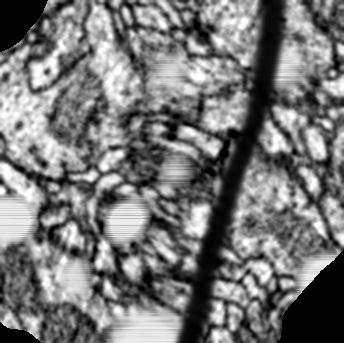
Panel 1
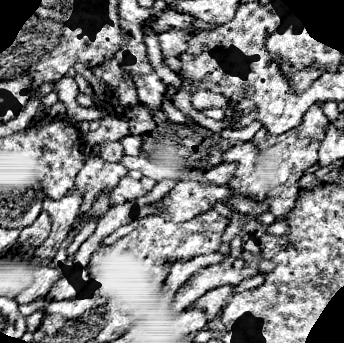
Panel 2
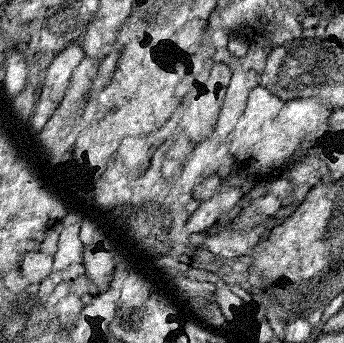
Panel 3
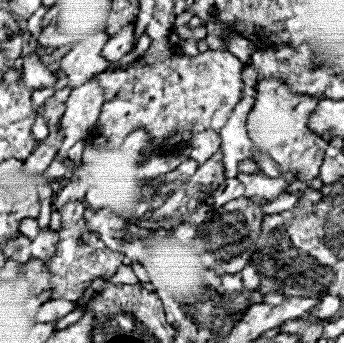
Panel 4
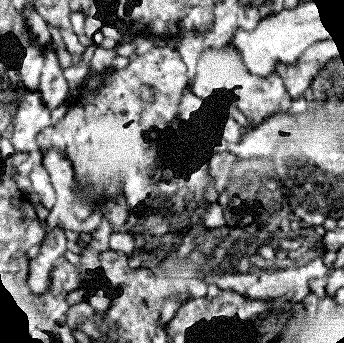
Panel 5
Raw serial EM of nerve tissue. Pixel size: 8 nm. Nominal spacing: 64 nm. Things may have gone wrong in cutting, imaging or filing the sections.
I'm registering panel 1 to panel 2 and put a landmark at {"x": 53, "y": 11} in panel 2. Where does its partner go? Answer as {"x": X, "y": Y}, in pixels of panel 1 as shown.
{"x": 43, "y": 313}

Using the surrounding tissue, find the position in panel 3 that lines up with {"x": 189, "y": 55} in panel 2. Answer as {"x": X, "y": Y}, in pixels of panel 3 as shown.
{"x": 212, "y": 300}

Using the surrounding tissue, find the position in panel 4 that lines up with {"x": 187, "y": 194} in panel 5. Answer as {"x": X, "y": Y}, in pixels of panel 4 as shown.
{"x": 177, "y": 194}

